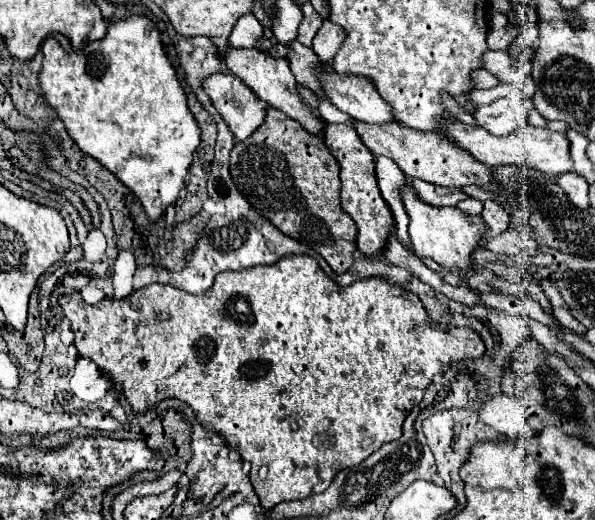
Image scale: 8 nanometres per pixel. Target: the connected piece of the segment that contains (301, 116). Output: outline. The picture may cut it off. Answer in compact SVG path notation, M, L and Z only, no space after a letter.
M224 45L220 47L220 61L224 63L226 71L236 75L248 89L252 89L252 93L256 97L260 97L260 101L264 101L266 105L282 111L284 115L296 119L298 123L304 123L304 129L312 131L314 135L320 131L324 131L324 121L316 119L298 99L298 91L296 91L296 79L290 71L290 63L286 59L274 59L270 53L266 51L256 51L256 49L238 49L232 45Z

